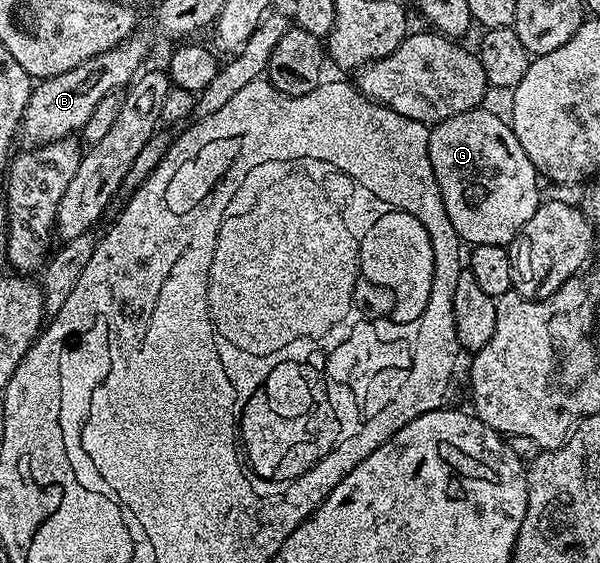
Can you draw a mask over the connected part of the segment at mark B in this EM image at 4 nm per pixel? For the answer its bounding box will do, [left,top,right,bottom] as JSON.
[19,34,147,146]

